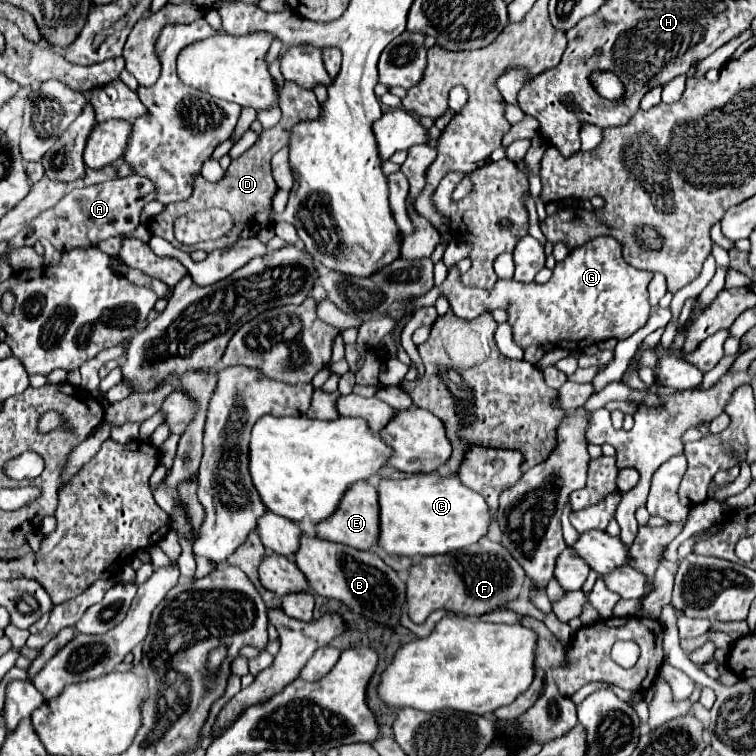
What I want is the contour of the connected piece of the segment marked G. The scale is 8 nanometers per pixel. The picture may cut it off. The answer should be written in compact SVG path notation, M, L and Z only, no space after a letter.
M596 236L594 240L588 240L586 244L582 244L582 248L574 248L574 252L570 252L564 262L558 262L554 268L554 276L546 284L536 284L536 282L522 284L516 280L498 280L492 292L478 290L478 288L464 288L464 286L460 286L460 271L453 266L440 288L432 288L430 292L426 292L424 296L420 296L416 300L416 308L430 306L436 302L436 298L440 294L444 294L448 298L454 314L463 319L471 320L484 314L485 311L506 310L508 324L512 326L514 342L522 350L526 350L528 346L552 344L552 346L558 346L564 350L578 352L578 350L582 350L582 344L586 348L586 346L592 346L592 344L596 344L600 340L608 340L608 338L624 340L646 324L646 320L650 316L646 286L648 286L650 278L652 276L648 270L636 270L624 262L622 244L614 236Z

